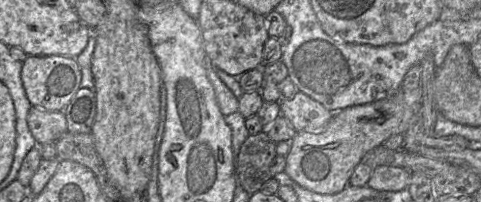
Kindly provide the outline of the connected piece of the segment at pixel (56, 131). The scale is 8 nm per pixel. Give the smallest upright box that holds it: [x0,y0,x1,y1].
[27,106,68,144]

